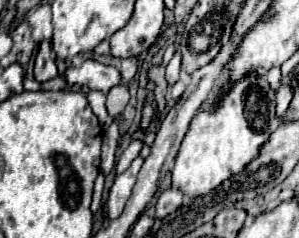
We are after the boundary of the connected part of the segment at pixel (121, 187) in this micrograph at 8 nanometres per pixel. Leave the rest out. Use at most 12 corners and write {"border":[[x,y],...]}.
{"border":[[142,157],[134,159],[110,189],[108,217],[120,217],[136,183]]}

